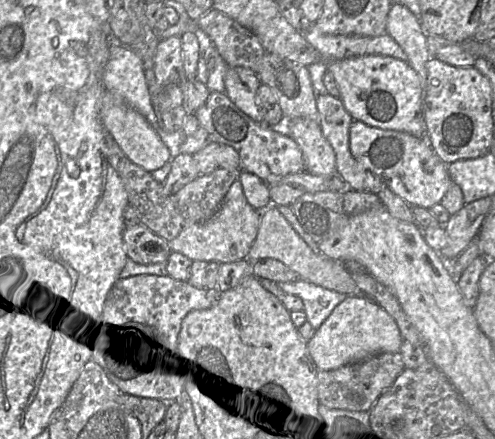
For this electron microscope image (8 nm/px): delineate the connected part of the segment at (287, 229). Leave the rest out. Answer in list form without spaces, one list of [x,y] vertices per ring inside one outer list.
[[[275,205],[269,206],[262,215],[256,239],[245,260],[253,264],[266,258],[281,261],[296,272],[300,279],[315,285],[343,293],[347,296],[363,295],[359,292],[356,282],[343,264],[314,252]]]

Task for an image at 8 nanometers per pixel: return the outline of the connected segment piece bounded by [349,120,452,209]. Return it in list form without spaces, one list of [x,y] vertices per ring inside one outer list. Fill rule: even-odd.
[[[354,120],[349,129],[349,147],[364,169],[378,176],[386,187],[411,206],[430,209],[440,204],[452,182],[448,165],[436,154],[426,137],[385,130]]]

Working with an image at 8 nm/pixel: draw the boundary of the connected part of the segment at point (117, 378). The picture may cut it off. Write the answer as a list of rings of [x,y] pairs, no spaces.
[[[136,275],[118,279],[105,302],[98,333],[92,345],[92,357],[103,366],[109,379],[122,393],[178,402],[183,397],[183,359],[181,353],[182,321],[192,311],[211,308],[218,292],[197,289],[188,281],[170,276]]]

